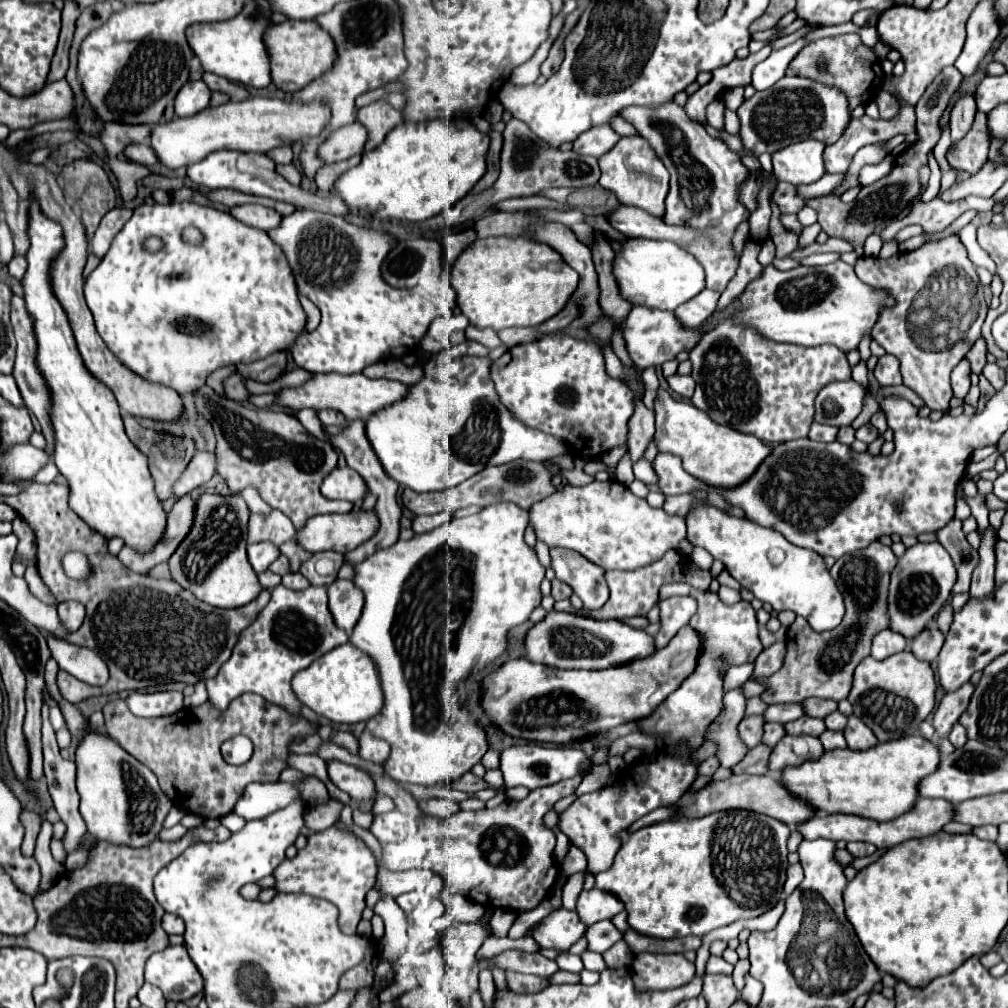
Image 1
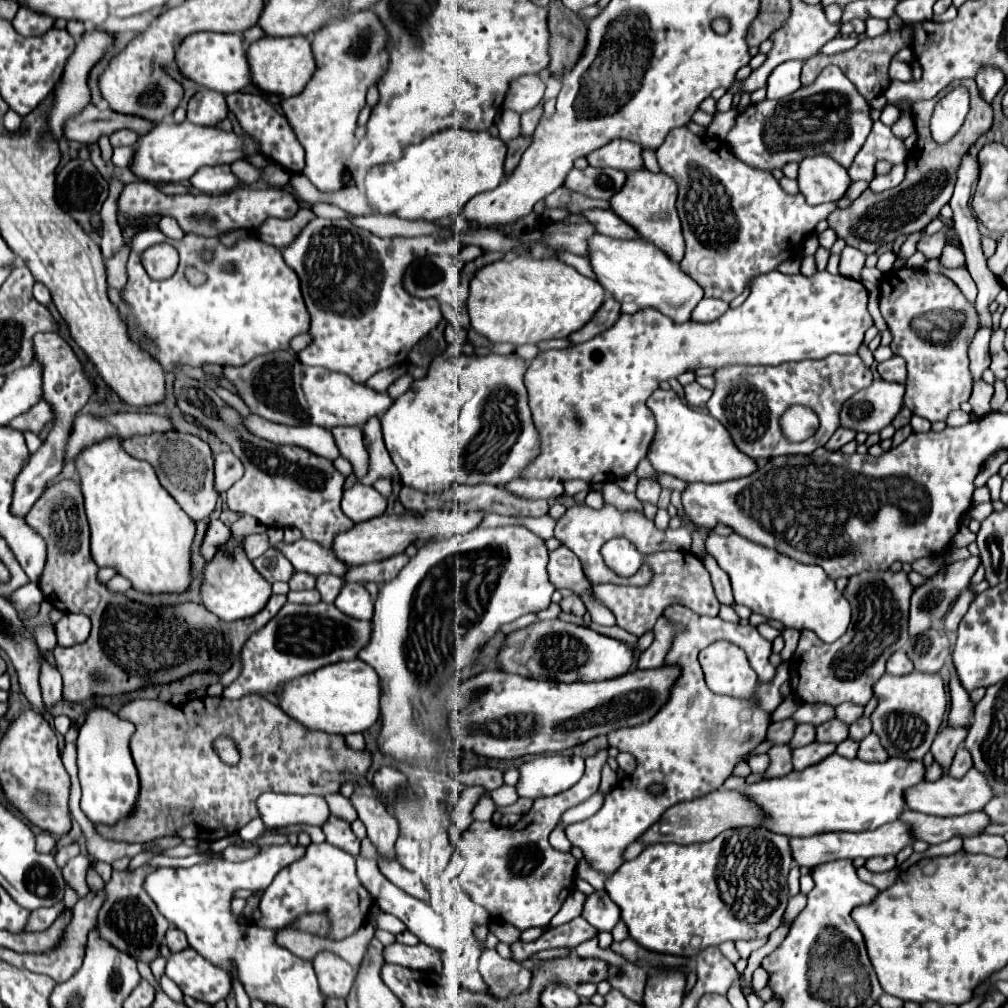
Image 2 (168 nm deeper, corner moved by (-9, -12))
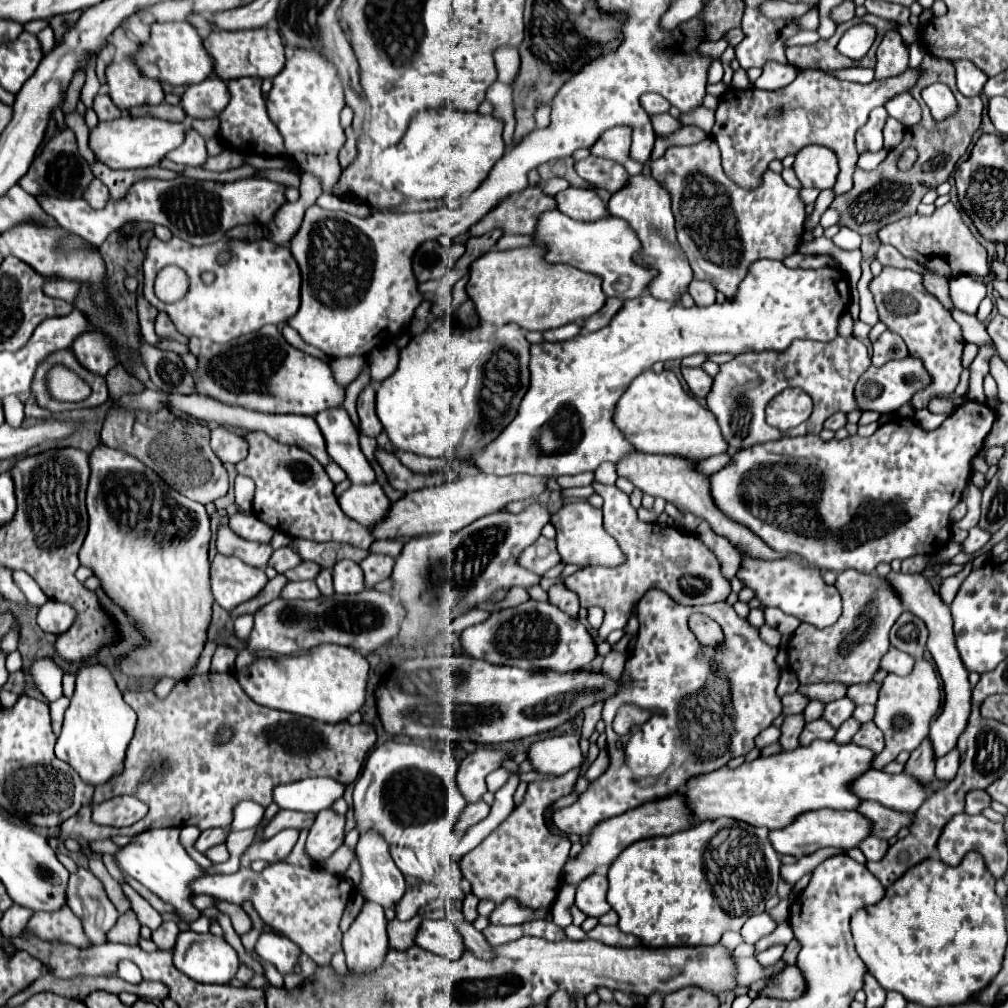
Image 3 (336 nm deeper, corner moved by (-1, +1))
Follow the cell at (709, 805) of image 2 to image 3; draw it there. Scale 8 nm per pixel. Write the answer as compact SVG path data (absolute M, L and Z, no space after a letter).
M669 795L657 801L649 801L641 807L635 807L633 811L625 811L621 817L613 817L607 821L597 823L597 827L593 827L593 831L589 833L589 841L583 845L581 853L573 859L569 859L563 867L563 881L567 885L577 885L579 881L583 881L585 877L589 877L591 873L595 873L601 867L609 867L625 847L633 845L635 841L647 839L647 837L659 837L659 835L671 835L681 831L683 827L691 827L693 825L693 817L689 813L689 809L685 807L685 801L681 795Z

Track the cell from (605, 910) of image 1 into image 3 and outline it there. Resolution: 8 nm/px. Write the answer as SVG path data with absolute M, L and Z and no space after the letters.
M593 873L585 877L577 885L577 895L575 895L575 905L587 915L587 917L601 917L605 915L611 907L605 899L607 895L607 877Z

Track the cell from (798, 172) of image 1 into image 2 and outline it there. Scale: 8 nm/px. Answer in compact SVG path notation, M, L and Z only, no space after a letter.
M807 156L799 164L799 192L807 204L835 202L843 198L849 184L847 170L831 156Z

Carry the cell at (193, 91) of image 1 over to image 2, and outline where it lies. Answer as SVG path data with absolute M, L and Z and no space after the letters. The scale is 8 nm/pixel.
M199 90L191 96L187 106L187 120L201 126L215 126L227 116L225 96L213 90Z

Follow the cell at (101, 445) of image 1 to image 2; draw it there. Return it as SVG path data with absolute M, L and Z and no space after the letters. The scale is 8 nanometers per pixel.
M107 436L83 448L73 460L91 528L91 556L99 568L113 566L129 578L135 590L183 592L191 582L189 548L195 524L159 484L153 466L129 456L121 442L119 436Z

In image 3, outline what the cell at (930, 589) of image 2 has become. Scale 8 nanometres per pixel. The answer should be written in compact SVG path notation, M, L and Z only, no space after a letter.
M973 527L973 529L969 531L969 537L967 537L965 543L963 543L963 549L965 549L965 553L975 553L975 551L979 551L989 539L991 539L991 535L989 535L987 531L981 531L981 527Z

